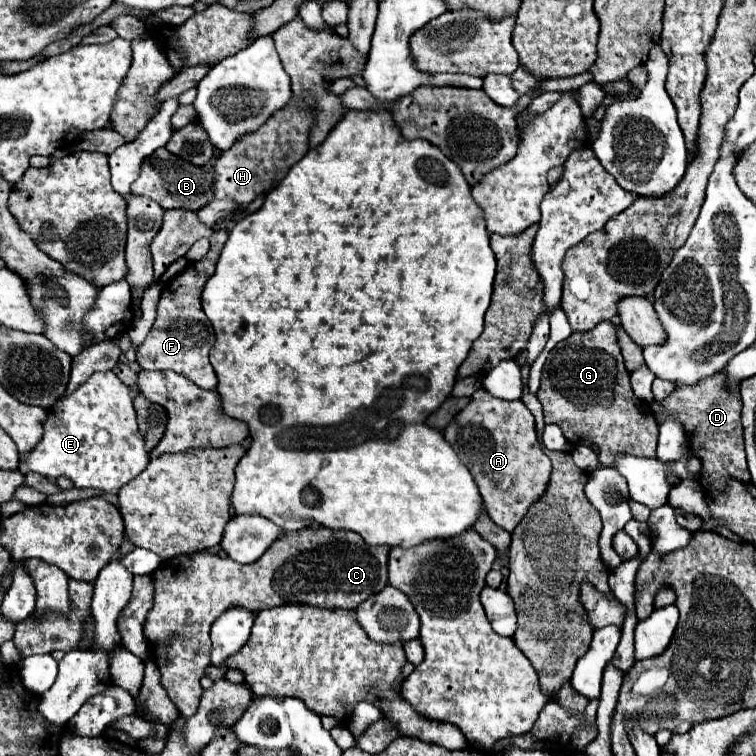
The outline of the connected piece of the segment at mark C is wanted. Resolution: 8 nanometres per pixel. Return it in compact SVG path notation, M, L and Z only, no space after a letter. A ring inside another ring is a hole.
M304 527L300 531L286 531L268 547L268 551L258 561L250 565L240 565L230 557L220 559L220 555L212 555L208 551L162 561L160 567L154 571L154 607L146 617L144 635L152 643L152 659L158 663L162 685L172 703L184 717L192 717L196 713L204 691L200 679L206 677L206 669L212 665L208 653L212 647L210 627L224 609L246 607L252 611L262 611L288 603L302 603L318 609L356 609L362 601L388 585L388 553L390 547L366 545L366 541L352 531Z

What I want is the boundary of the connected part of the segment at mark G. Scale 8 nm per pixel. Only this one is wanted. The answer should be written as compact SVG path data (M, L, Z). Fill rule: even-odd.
M602 321L600 325L596 325L592 331L584 331L584 333L572 333L572 337L568 337L566 341L560 341L560 345L556 345L550 353L548 353L548 359L546 359L546 365L544 365L544 371L542 371L542 385L540 385L540 391L538 391L538 401L542 403L542 409L544 409L544 421L546 423L556 423L562 431L564 431L564 437L572 443L572 445L586 445L590 447L596 455L598 455L598 461L600 465L612 465L612 461L616 459L616 455L620 453L626 453L626 455L636 455L636 457L656 457L656 441L658 441L658 423L652 415L652 409L646 401L640 401L640 409L638 409L638 397L634 395L632 387L630 387L630 373L626 371L624 367L624 359L622 359L622 353L620 353L620 347L618 347L618 341L616 341L616 327L610 323L610 321Z

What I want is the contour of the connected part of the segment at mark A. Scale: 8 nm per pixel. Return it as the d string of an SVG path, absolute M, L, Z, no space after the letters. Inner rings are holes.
M478 389L474 399L450 421L444 437L472 473L490 519L512 533L528 507L544 495L552 473L550 459L536 439L534 417L528 407L520 399L504 401Z

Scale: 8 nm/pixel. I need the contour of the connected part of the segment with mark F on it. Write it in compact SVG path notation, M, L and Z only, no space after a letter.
M224 229L214 231L214 235L210 237L212 245L210 245L210 251L206 253L206 257L196 261L196 265L190 265L188 269L184 269L184 273L180 273L172 279L172 285L168 283L168 287L164 287L164 291L160 295L160 303L158 303L156 321L154 321L148 337L136 351L136 361L142 369L148 369L148 371L172 369L172 371L188 377L192 383L196 383L202 389L210 389L210 391L216 389L218 379L208 361L208 351L214 345L214 331L212 331L212 323L208 321L206 313L202 311L200 295L202 295L206 281L214 273L214 267L218 263L218 255L226 243L226 237L228 237L228 233Z

